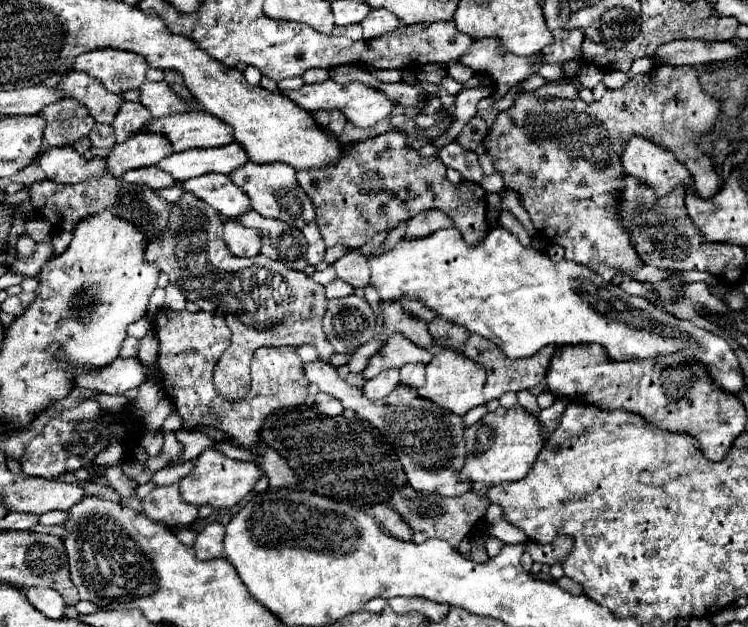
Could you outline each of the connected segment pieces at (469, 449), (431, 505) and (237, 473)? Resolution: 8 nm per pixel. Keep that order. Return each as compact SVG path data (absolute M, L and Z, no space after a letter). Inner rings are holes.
M522 407L504 409L488 413L476 425L464 431L466 439L466 463L460 471L460 481L470 483L490 483L498 485L502 481L520 481L532 469L538 459L538 453L544 447L544 439L540 439L540 421L524 411Z
M410 485L398 487L390 495L388 503L412 527L412 541L414 543L424 543L426 539L438 537L438 539L448 541L452 547L458 547L460 541L480 525L480 521L486 515L486 509L490 505L488 497L478 495L474 491L466 491L460 497L442 497L438 493L430 493L430 499L428 499L428 497L420 495L416 489L412 489Z
M206 449L196 459L196 465L190 471L190 475L180 481L180 495L186 503L196 505L196 507L212 505L216 509L222 509L222 507L230 509L230 507L238 505L244 499L244 495L248 495L254 489L254 485L260 477L262 477L260 467L256 467L256 463L228 459L220 451Z

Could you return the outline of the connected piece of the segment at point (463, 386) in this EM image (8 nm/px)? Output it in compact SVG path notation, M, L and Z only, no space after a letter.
M442 349L426 365L426 385L422 385L418 389L418 395L434 401L436 405L440 405L456 415L466 415L470 409L484 405L484 395L482 395L484 383L486 383L486 375L484 375L484 371L480 371L480 367L476 367L476 363L472 363L462 353Z

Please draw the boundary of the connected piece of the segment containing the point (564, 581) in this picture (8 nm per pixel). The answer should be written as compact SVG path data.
M568 577L558 579L558 581L556 581L556 585L560 585L564 591L568 591L568 593L572 593L572 595L586 595L586 593L584 593L584 589L582 589L582 585L580 585L580 583L576 583L576 581L572 581L572 579L568 579Z

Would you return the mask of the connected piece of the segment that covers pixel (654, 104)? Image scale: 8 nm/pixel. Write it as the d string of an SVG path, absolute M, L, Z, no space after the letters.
M654 67L650 73L632 77L622 89L608 89L600 101L592 103L582 99L544 99L544 103L536 107L532 99L538 99L536 93L516 95L514 107L502 111L490 127L484 147L494 161L496 173L502 175L504 187L520 195L520 201L530 213L530 219L540 235L548 243L564 247L570 261L586 265L608 281L618 273L636 271L644 265L632 243L628 227L624 227L618 209L614 207L620 203L620 191L624 189L622 179L626 175L622 167L622 149L632 135L640 135L656 145L662 145L664 149L670 149L694 177L696 191L702 199L712 197L720 187L720 177L712 165L712 159L698 147L696 139L692 139L692 135L706 135L712 131L720 115L720 101L702 91L698 71L694 67Z

